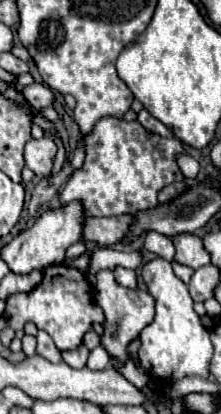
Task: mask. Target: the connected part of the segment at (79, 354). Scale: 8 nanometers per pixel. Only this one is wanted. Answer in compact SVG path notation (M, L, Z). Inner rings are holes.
M77 346L73 350L61 352L63 362L67 362L71 368L85 368L87 358L89 358L89 348L87 346Z

